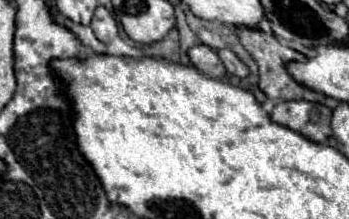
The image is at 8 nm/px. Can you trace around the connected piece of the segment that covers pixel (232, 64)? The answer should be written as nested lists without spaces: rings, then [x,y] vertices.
[[[218,50],[218,56],[220,56],[220,60],[222,60],[222,64],[226,66],[226,70],[230,72],[230,74],[234,74],[234,76],[240,76],[240,78],[244,78],[244,76],[248,76],[248,66],[232,52],[232,50]]]

